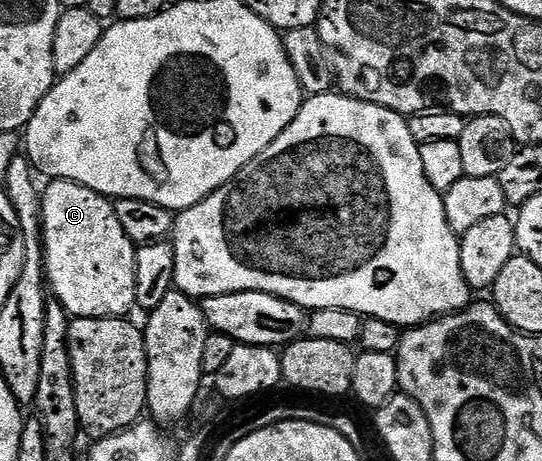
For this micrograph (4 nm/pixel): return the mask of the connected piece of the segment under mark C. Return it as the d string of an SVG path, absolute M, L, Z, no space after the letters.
M70 180L48 181L41 193L41 231L43 233L43 247L45 250L45 274L48 287L52 295L64 306L73 318L125 318L130 315L129 311L137 308L135 298L135 258L137 257L138 245L131 238L127 238L127 230L123 230L119 218L115 218L113 209L114 201L108 196L100 196L95 190L85 188L82 184L76 184Z

